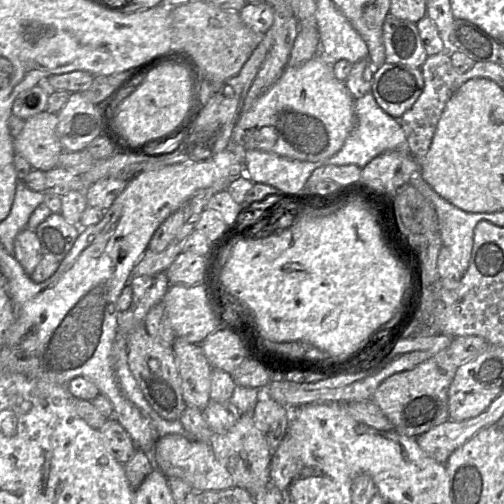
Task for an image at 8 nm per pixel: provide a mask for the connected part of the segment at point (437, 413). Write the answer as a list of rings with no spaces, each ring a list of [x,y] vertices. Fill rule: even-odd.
[[[456,336],[451,344],[411,370],[386,378],[375,390],[372,399],[393,425],[393,430],[408,437],[418,437],[447,421],[448,389],[456,370],[463,363],[484,352],[490,343],[480,336]]]

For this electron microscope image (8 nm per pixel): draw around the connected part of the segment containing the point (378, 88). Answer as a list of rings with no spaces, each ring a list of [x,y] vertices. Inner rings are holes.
[[[385,62],[373,75],[372,93],[382,110],[399,120],[421,95],[421,68]]]

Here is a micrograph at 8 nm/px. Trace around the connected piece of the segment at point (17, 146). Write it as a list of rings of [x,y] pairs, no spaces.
[[[43,111],[25,120],[22,132],[13,139],[15,153],[24,157],[34,170],[47,172],[58,166],[59,156],[64,150],[57,134],[57,125],[57,114]]]

